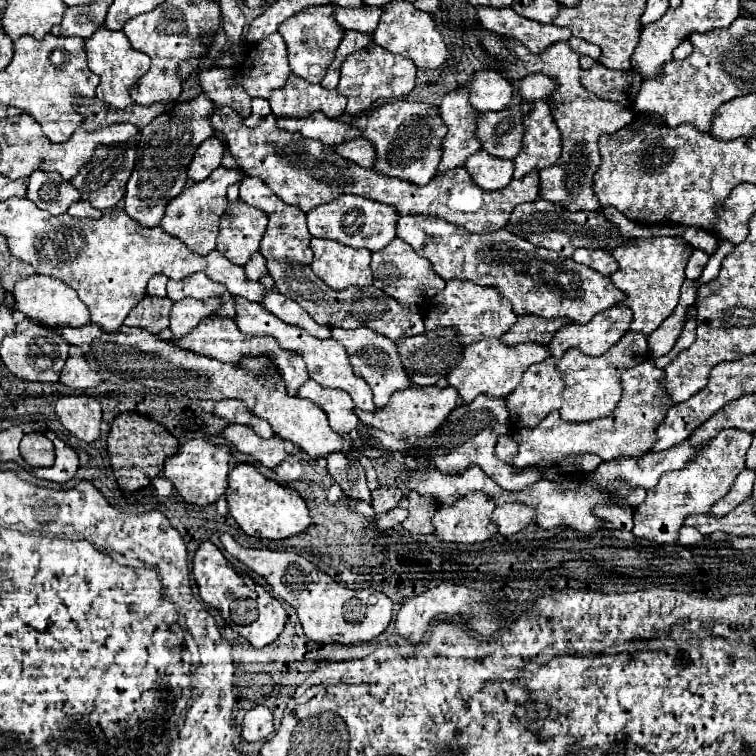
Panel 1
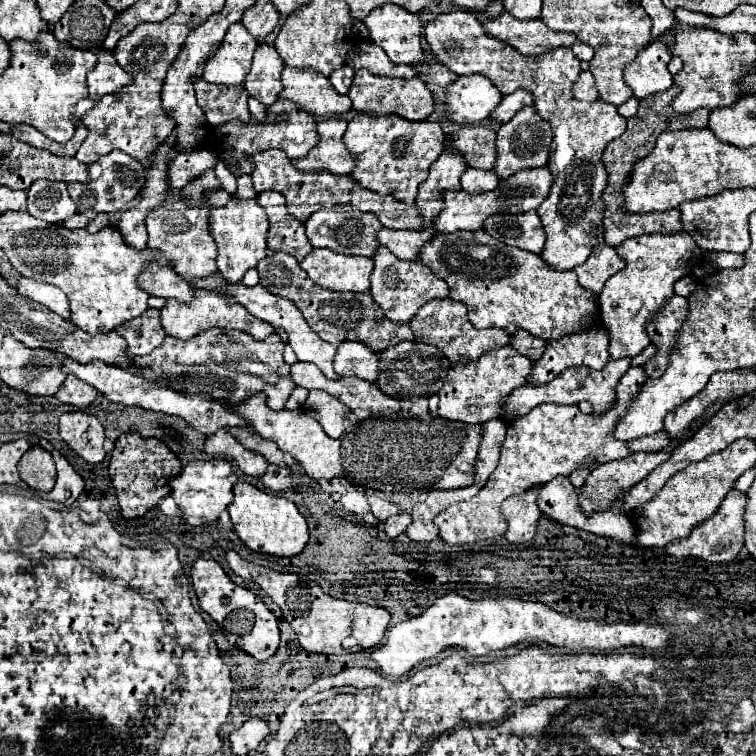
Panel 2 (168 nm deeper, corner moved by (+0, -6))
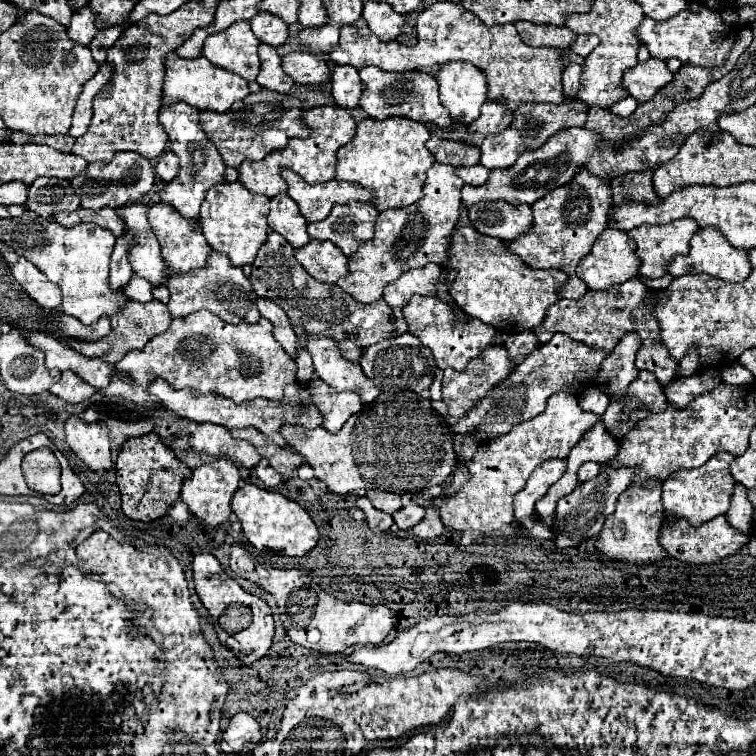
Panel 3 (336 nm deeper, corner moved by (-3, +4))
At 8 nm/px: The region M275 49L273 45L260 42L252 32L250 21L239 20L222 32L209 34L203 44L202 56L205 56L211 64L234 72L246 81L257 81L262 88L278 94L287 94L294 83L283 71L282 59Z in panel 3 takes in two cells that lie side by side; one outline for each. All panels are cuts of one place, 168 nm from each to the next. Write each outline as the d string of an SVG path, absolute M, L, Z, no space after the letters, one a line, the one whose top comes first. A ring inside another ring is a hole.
M239 20L222 32L209 34L203 44L202 56L246 81L256 81L260 70L258 47L261 43L253 34L250 21Z
M259 44L258 58L260 70L257 75L257 83L262 88L275 91L278 94L287 94L292 88L293 80L282 68L282 59L279 57L273 45Z

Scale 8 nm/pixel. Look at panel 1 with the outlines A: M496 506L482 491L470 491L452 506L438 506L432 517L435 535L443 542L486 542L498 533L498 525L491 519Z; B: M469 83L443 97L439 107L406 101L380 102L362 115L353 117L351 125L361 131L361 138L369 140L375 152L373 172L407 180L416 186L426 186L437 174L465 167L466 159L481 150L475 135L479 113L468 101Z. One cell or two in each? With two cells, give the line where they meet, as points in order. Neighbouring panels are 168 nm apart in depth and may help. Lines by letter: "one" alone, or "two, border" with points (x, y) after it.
A: one
B: two, border (438, 108), (439, 116), (447, 130), (441, 142), (437, 173)

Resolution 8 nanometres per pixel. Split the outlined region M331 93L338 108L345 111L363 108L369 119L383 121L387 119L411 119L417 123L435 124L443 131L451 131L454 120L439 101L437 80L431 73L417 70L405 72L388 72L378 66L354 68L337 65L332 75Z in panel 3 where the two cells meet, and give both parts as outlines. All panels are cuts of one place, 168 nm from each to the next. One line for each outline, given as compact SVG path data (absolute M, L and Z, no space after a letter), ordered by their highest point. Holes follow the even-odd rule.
M337 65L332 75L331 93L338 108L345 111L359 108L362 85L358 68L348 65Z
M365 66L358 71L362 85L360 108L365 110L369 119L411 119L425 125L435 124L443 131L451 131L454 127L452 116L439 101L437 80L431 73L417 70L388 72L378 66Z

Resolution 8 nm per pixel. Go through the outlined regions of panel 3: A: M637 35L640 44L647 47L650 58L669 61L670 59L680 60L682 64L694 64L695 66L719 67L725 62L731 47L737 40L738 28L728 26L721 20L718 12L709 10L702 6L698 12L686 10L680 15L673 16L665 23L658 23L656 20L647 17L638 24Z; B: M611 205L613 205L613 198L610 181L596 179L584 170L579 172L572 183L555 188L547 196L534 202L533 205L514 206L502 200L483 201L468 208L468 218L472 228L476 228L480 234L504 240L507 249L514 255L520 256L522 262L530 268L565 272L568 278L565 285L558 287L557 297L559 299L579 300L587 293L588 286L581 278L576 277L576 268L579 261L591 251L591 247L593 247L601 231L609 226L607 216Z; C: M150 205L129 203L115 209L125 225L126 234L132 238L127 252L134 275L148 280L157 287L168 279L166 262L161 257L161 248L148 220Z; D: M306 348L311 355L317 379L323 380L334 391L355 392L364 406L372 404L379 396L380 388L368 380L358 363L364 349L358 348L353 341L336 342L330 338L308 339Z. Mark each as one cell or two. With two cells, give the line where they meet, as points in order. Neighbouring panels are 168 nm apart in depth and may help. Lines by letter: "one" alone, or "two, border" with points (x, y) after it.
A: one
B: two, border (531, 205), (532, 221), (528, 228), (506, 242)
C: one
D: two, border (336, 342), (335, 347), (337, 351), (346, 359), (357, 363)

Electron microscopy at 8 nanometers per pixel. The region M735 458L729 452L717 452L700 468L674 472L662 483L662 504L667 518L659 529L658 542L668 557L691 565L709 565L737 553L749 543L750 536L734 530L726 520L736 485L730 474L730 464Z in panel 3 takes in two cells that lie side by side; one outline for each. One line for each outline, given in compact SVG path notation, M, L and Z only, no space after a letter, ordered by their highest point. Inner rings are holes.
M721 451L700 468L674 472L665 483L662 483L662 504L665 516L667 518L682 517L691 526L697 528L716 516L726 515L736 485L730 474L730 464L735 458L729 452Z
M722 515L716 516L697 528L691 526L682 517L665 518L659 529L658 542L668 552L668 557L691 565L709 565L737 553L740 548L746 547L749 539L750 536L731 528L726 520L726 515Z

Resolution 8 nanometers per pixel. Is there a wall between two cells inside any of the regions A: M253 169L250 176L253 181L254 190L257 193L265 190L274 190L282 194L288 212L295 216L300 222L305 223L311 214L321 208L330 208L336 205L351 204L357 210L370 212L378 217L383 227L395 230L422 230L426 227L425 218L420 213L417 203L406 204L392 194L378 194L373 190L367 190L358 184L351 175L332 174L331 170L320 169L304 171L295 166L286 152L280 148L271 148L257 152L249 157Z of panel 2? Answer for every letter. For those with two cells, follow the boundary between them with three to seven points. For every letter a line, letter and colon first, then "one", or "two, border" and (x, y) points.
A: one

